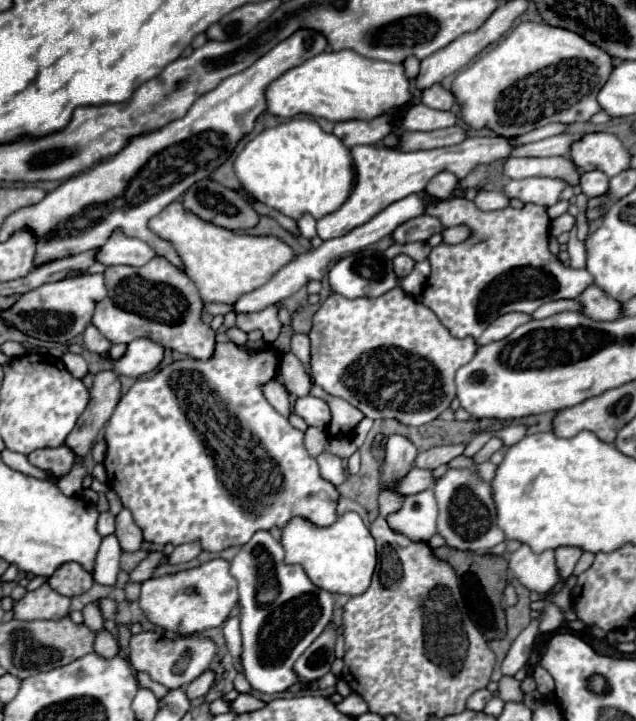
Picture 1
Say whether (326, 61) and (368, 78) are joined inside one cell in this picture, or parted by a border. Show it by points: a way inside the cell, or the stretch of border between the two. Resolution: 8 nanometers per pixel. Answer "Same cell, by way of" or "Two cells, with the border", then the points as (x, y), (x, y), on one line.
Same cell, by way of (364, 73)

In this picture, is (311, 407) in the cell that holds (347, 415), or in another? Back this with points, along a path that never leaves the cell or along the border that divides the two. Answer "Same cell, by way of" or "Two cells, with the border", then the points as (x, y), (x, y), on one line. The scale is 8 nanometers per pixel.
Two cells, with the border (317, 398), (321, 398), (321, 400), (327, 402), (329, 408), (331, 409), (332, 420), (328, 427)

